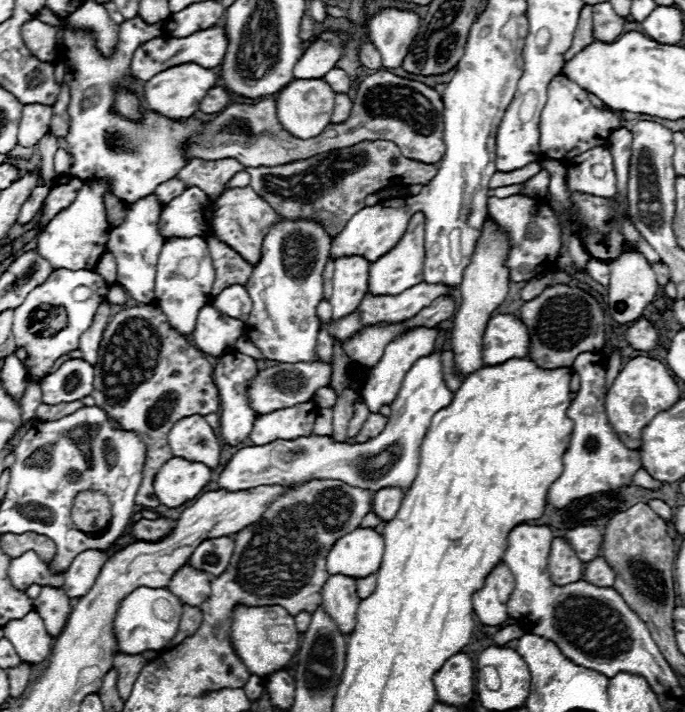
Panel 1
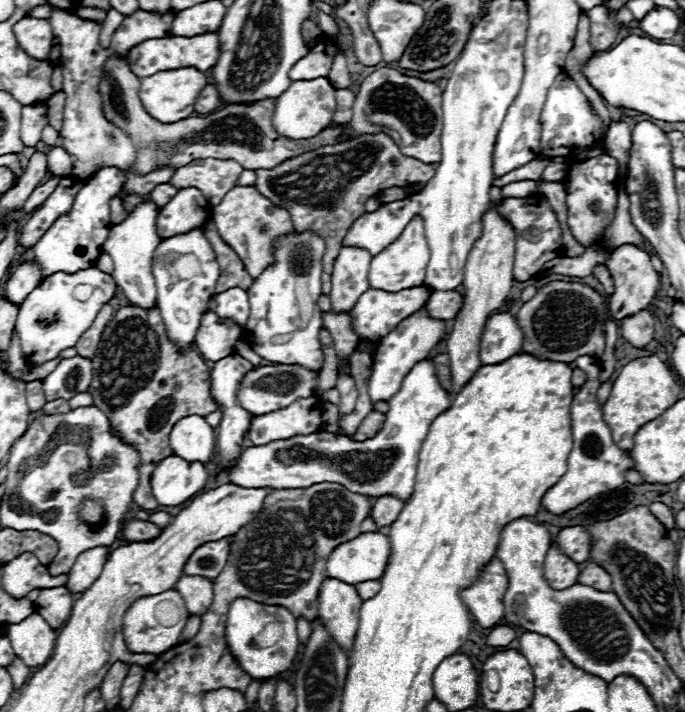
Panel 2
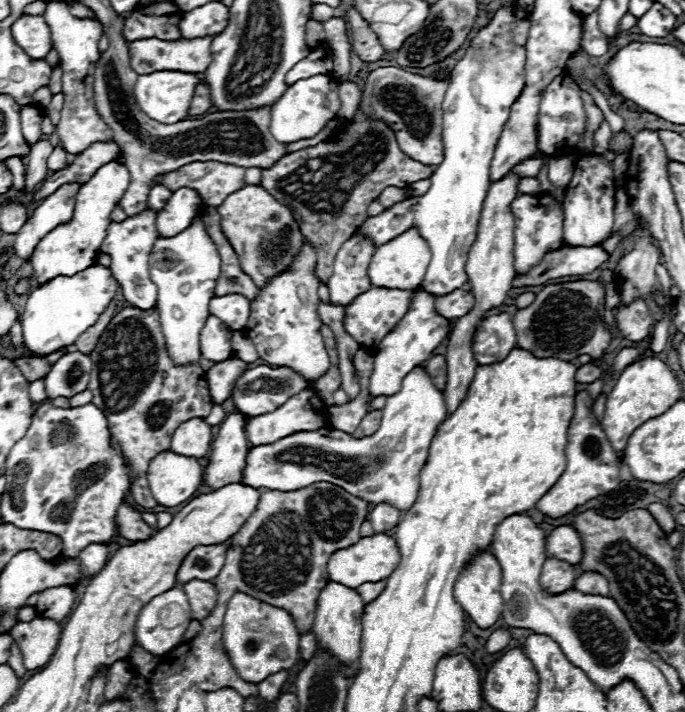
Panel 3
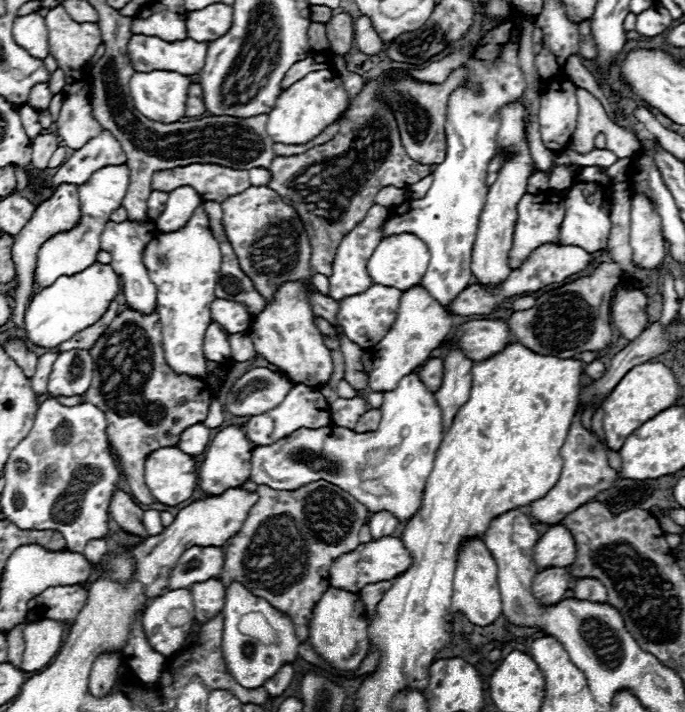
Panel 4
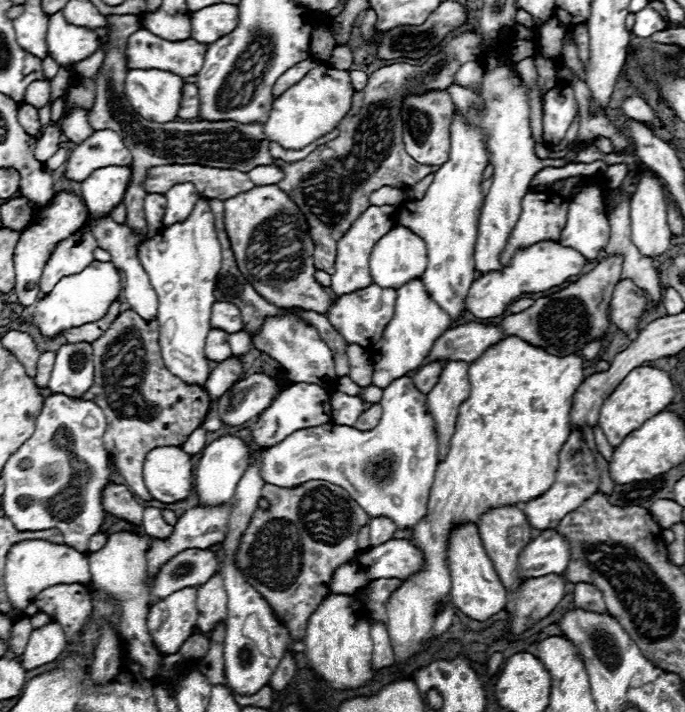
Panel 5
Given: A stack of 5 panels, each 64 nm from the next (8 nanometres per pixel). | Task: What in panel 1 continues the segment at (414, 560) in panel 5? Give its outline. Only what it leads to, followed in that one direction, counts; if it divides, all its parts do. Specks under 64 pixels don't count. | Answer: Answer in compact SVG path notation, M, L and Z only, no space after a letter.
M358 528L354 532L350 532L350 536L342 536L342 540L338 540L338 544L334 544L334 548L330 548L330 552L326 556L326 566L328 566L330 574L366 578L380 570L382 556L384 556L384 538L372 528Z

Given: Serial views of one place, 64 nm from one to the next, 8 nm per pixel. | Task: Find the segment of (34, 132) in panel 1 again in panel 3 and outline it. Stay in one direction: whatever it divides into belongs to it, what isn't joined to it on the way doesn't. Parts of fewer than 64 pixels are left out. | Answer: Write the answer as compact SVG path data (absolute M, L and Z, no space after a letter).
M32 104L22 106L22 110L20 110L20 122L22 122L22 134L26 136L28 144L34 144L34 142L40 140L40 136L42 136L42 130L40 130L42 116L44 116L42 108L32 106Z

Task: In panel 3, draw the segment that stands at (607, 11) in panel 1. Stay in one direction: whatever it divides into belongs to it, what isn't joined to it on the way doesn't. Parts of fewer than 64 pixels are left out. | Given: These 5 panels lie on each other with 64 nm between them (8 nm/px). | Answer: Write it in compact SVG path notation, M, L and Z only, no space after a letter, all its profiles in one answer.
M596 12L584 18L584 32L582 32L582 50L588 56L602 56L608 52L608 42L602 38L596 22Z

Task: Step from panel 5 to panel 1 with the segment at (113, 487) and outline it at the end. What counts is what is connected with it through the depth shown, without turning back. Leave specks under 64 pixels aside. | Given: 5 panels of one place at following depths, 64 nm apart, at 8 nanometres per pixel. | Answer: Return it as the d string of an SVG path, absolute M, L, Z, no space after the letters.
M160 518L160 520L138 520L130 526L128 534L136 540L144 540L144 542L156 542L160 538L164 538L172 528L172 520L170 518Z

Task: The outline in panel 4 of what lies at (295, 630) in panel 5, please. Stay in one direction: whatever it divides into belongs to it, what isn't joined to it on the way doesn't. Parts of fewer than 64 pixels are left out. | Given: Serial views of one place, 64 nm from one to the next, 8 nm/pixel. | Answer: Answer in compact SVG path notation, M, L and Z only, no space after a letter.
M326 480L310 482L298 490L258 486L258 496L260 500L250 508L242 530L226 546L224 568L218 578L224 586L234 580L244 584L276 610L288 614L298 640L304 642L312 612L330 586L332 562L358 548L358 532L370 520L370 512Z

